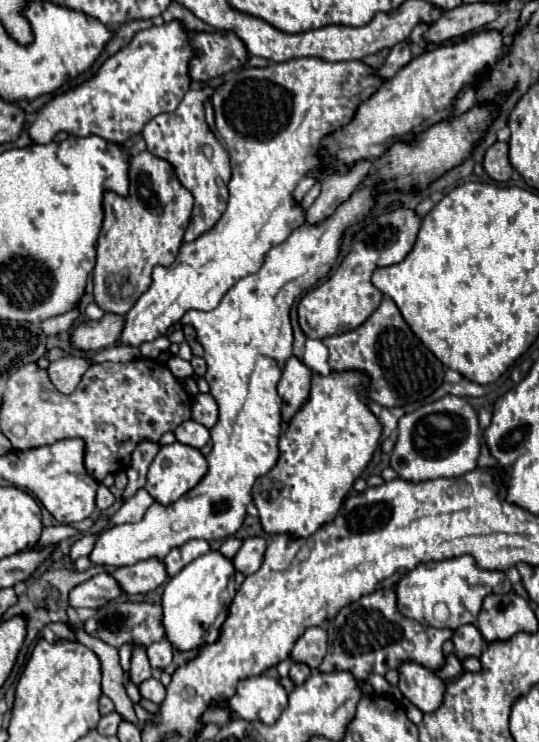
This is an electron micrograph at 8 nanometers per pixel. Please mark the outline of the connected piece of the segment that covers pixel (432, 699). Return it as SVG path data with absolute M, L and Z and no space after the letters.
M409 661L399 667L399 689L415 707L423 713L431 713L443 703L445 681L441 681L433 671Z

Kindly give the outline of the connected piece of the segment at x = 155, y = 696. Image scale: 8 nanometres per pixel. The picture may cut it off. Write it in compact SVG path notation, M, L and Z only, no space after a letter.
M155 677L143 681L143 683L139 685L139 693L141 693L145 699L149 699L149 701L153 701L153 703L157 703L157 705L163 703L163 699L165 699L165 687L163 687L163 683L161 683L159 679L155 679Z

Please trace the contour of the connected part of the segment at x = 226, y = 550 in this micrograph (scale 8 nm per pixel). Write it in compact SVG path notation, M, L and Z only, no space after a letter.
M231 537L231 539L227 539L227 541L221 545L219 553L221 553L223 557L231 559L231 557L237 553L237 549L239 549L239 547L241 547L241 539L235 539L235 537Z

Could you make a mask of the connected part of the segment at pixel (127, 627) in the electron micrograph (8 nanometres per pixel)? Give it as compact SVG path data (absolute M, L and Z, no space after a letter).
M121 599L95 609L95 615L89 617L83 623L83 631L89 633L91 637L101 639L103 643L107 643L107 645L111 645L115 649L119 649L123 645L149 647L151 643L155 643L155 641L165 637L165 631L163 631L163 625L161 625L161 605L121 601Z

